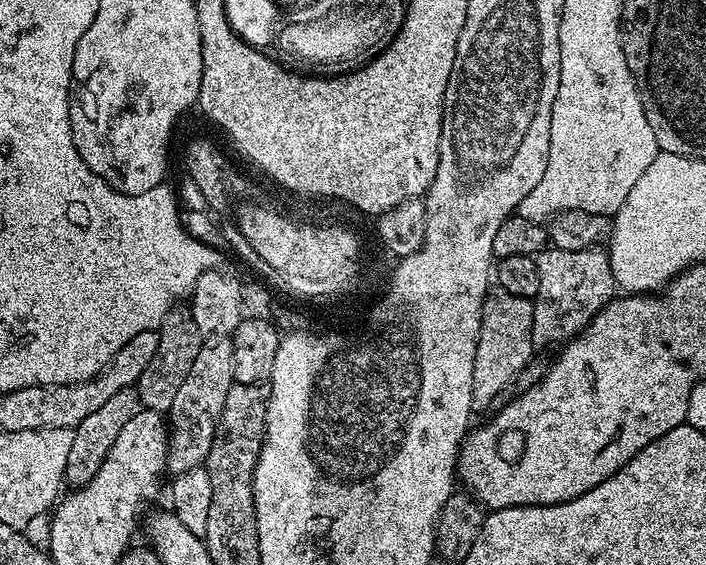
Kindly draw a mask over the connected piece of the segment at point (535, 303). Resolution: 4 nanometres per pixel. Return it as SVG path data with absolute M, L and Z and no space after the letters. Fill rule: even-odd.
M549 246L534 259L538 266L538 294L532 300L532 343L537 349L551 344L560 346L577 336L614 299L618 292L616 279L610 270L607 251L600 246L577 252Z

